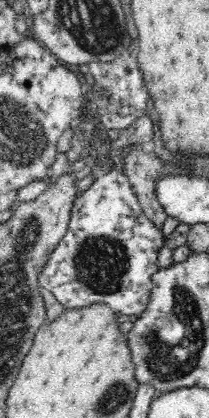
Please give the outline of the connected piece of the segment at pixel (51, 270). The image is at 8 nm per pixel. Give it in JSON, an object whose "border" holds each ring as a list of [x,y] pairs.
{"border":[[[120,169],[111,170],[108,173],[104,173],[102,176],[93,181],[93,184],[87,191],[80,194],[74,199],[72,209],[70,210],[70,219],[68,228],[65,231],[65,235],[61,237],[61,241],[57,243],[57,246],[48,252],[46,263],[39,273],[39,285],[45,287],[47,291],[51,291],[55,295],[55,299],[60,301],[61,305],[65,309],[77,309],[84,308],[88,305],[104,303],[111,308],[117,315],[140,315],[145,311],[147,303],[149,302],[149,293],[153,289],[153,280],[151,275],[157,271],[157,258],[160,250],[165,245],[166,238],[163,236],[163,232],[157,229],[156,226],[144,215],[141,205],[138,202],[137,195],[134,193],[131,183],[128,181],[128,177]]]}

